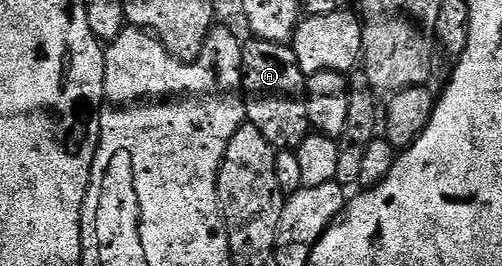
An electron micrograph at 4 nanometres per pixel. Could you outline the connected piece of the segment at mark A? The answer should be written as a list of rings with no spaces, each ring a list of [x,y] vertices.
[[[249,40],[244,45],[244,112],[247,124],[258,127],[262,135],[278,151],[295,151],[310,132],[308,124],[308,83],[302,67],[298,67],[298,59],[294,55],[291,44],[283,41]]]

